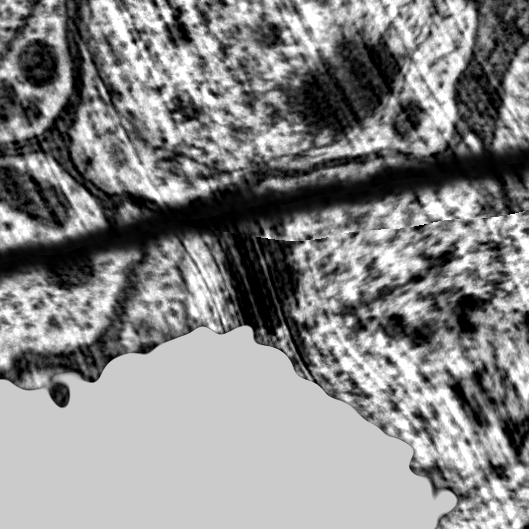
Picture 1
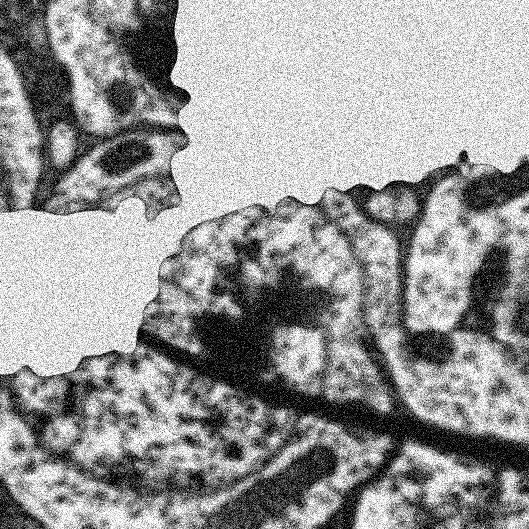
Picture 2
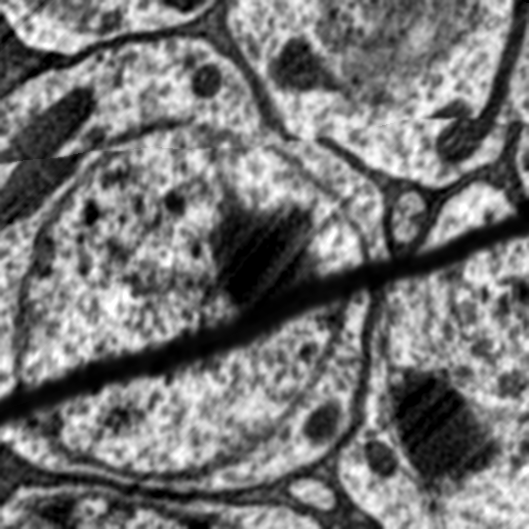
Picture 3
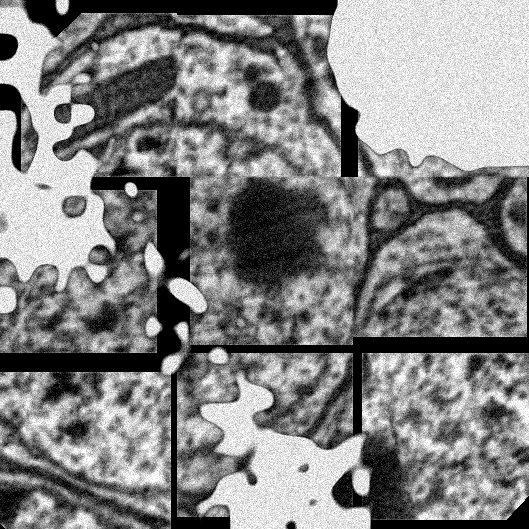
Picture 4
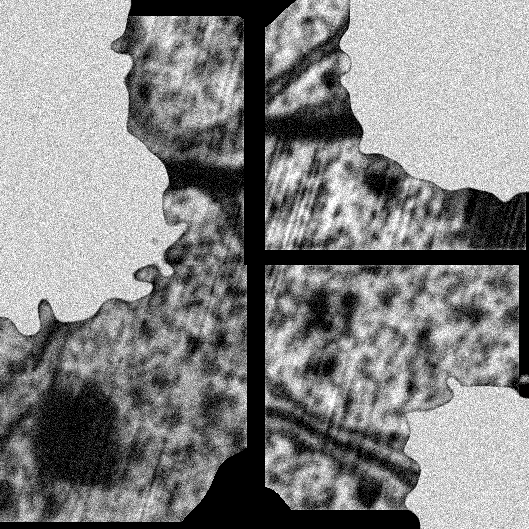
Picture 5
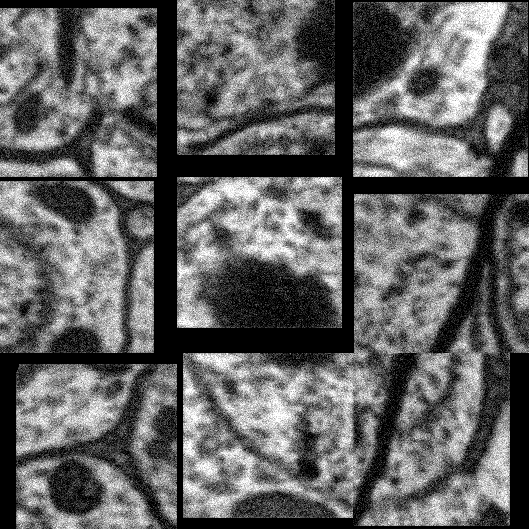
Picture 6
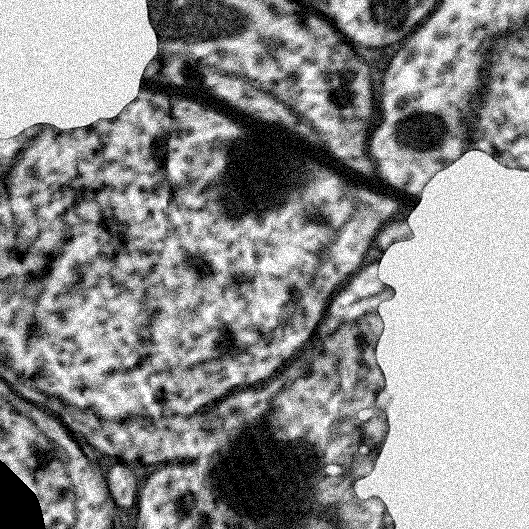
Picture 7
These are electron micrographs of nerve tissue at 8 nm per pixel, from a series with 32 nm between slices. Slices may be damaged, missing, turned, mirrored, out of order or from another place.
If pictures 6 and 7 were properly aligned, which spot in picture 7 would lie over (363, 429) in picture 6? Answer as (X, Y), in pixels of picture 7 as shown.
(150, 165)

